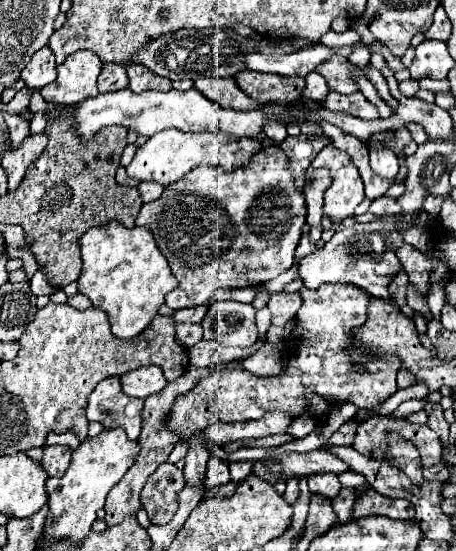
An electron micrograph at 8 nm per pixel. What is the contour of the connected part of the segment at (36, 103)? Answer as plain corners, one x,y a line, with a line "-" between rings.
37,91
37,93
33,93
33,101
31,101
31,111
45,111
45,110
51,110
55,107
64,107
65,104
59,104
59,103
47,103
43,97
41,97
41,93

